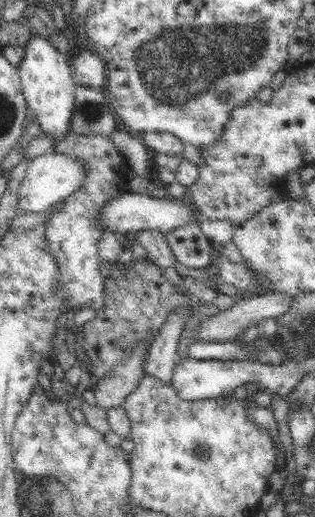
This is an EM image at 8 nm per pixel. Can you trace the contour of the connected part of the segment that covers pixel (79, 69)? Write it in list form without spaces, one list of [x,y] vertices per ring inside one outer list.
[[[82,50],[77,55],[70,56],[71,71],[76,85],[93,89],[105,89],[107,67],[105,61],[94,51]]]

